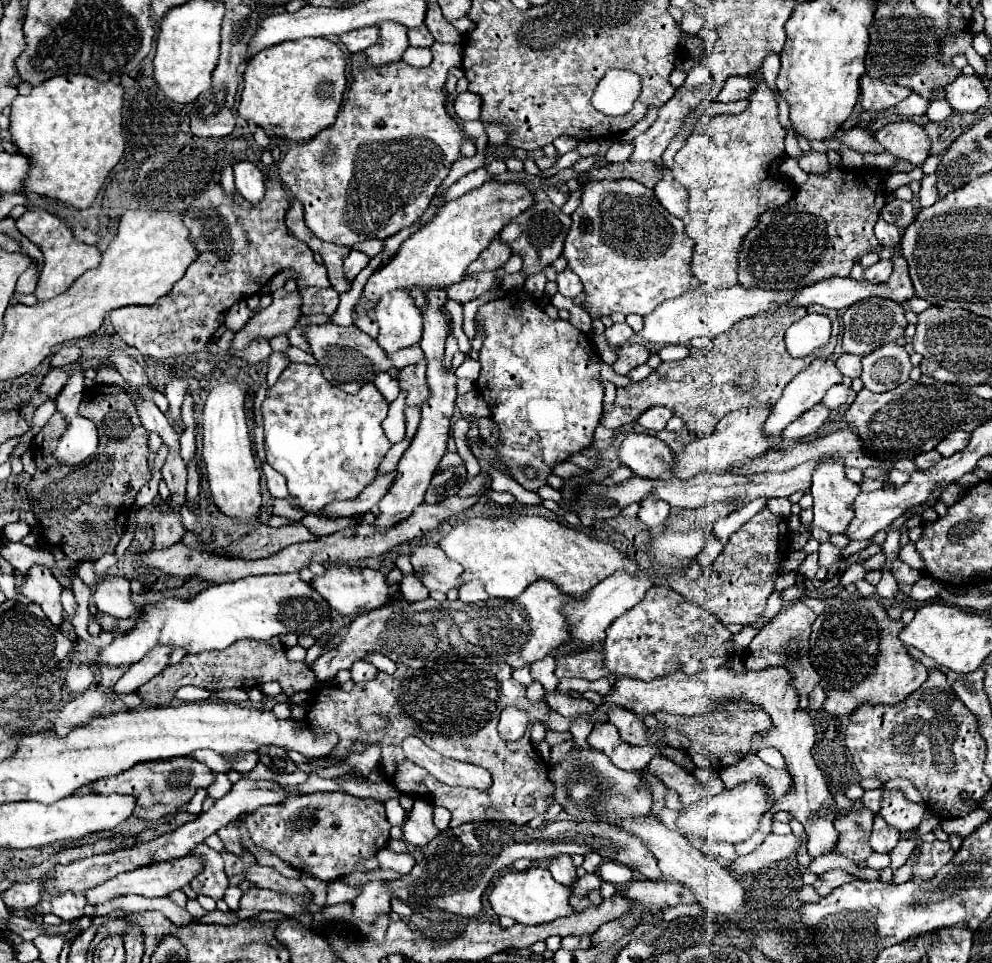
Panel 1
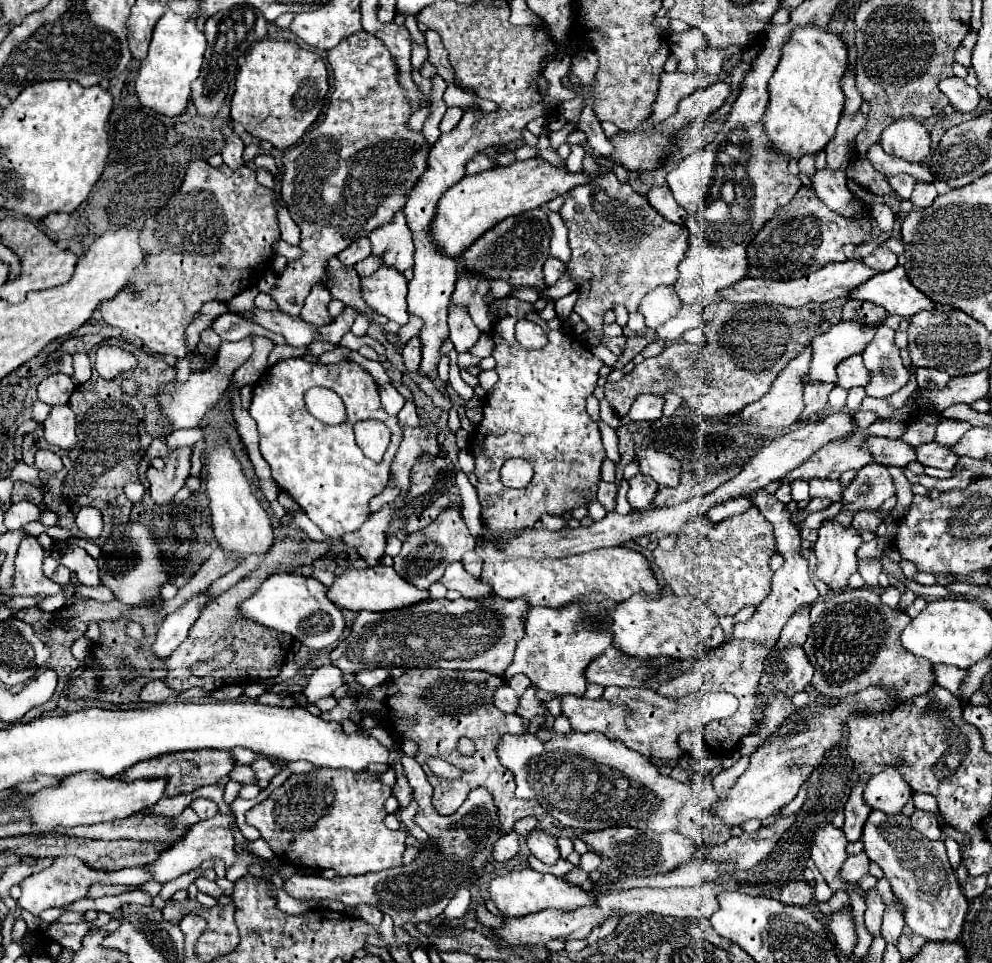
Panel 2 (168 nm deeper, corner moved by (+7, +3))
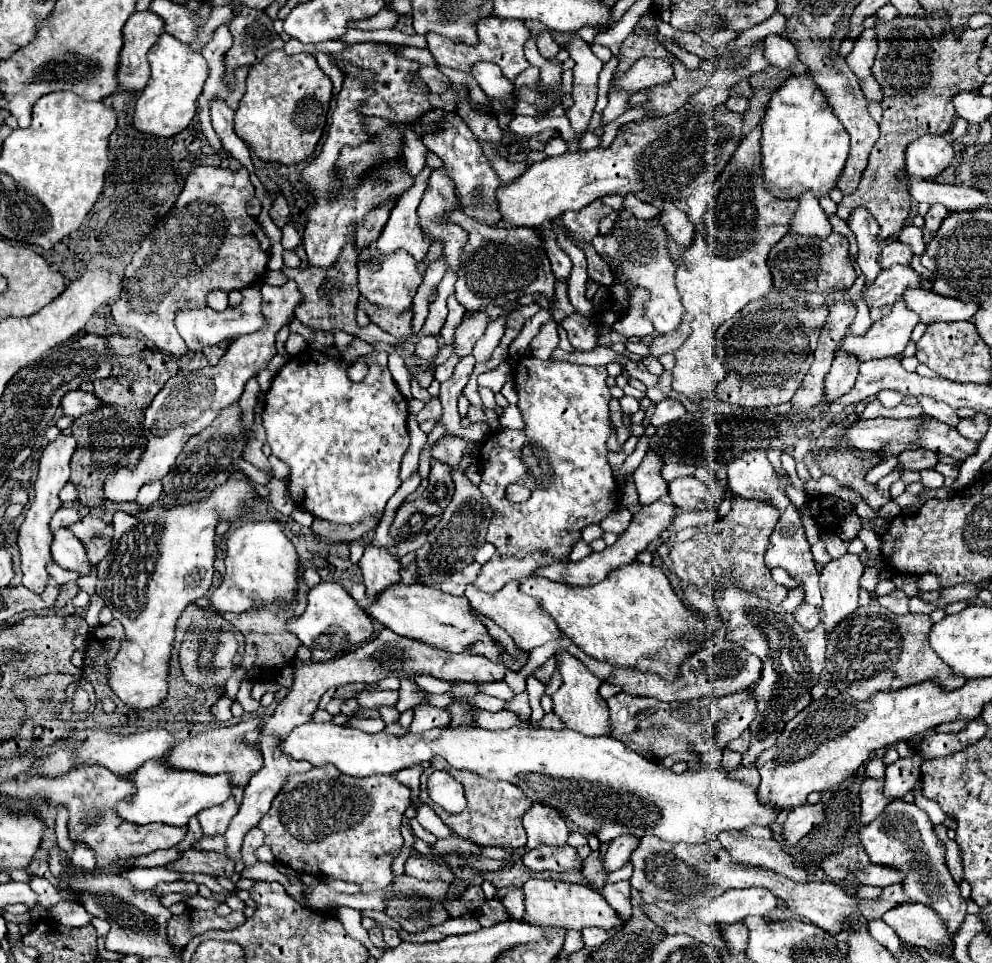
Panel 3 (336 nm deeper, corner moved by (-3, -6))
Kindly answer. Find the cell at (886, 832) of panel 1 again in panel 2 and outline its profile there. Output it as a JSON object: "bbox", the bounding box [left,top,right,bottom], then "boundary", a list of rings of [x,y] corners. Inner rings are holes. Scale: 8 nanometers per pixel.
{"bbox":[862,811,968,943],"boundary":[[[872,811],[866,819],[862,839],[864,851],[870,861],[878,863],[892,885],[892,891],[902,899],[906,911],[906,925],[922,935],[926,941],[954,943],[960,939],[962,925],[968,913],[968,901],[960,893],[958,879],[950,867],[944,841],[930,841],[910,827],[910,819],[902,813],[886,815],[882,811]]]}

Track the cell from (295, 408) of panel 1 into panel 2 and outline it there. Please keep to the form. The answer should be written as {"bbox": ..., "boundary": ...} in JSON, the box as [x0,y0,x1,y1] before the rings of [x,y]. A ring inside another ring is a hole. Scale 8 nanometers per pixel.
{"bbox":[248,357,402,539],"boundary":[[[300,357],[284,359],[270,367],[254,385],[254,399],[248,411],[258,423],[260,451],[268,461],[280,491],[286,491],[306,515],[334,539],[360,529],[370,515],[368,501],[386,487],[390,463],[402,441],[398,419],[384,411],[372,375],[358,363],[318,365]],[[312,387],[328,387],[340,395],[346,405],[344,423],[336,427],[326,425],[306,409],[304,395]],[[368,419],[382,421],[392,433],[390,445],[378,463],[368,459],[354,441],[354,425]]]}

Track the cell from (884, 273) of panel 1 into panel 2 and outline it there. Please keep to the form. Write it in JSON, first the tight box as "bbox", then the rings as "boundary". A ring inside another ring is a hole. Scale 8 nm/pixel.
{"bbox":[862,249,898,271],"boundary":[[[876,249],[872,255],[868,255],[868,257],[864,257],[862,259],[870,269],[874,269],[874,271],[890,271],[890,269],[894,269],[896,265],[898,265],[898,257],[894,255],[894,253],[890,253],[890,251],[886,251],[886,249]]]}

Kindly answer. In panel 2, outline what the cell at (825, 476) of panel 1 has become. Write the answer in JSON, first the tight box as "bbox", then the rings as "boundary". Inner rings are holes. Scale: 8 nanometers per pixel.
{"bbox":[816,519,860,591],"boundary":[[[824,519],[818,529],[816,575],[832,591],[844,589],[848,577],[858,569],[856,549],[860,547],[860,533],[852,525],[842,525],[834,519]]]}

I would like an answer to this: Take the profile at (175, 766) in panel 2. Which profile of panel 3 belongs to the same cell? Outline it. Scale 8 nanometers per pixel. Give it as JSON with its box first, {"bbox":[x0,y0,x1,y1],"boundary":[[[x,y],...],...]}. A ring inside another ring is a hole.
{"bbox":[166,718,264,786],"boundary":[[[252,718],[252,720],[244,720],[240,724],[222,726],[216,730],[188,736],[178,746],[174,746],[166,758],[172,766],[182,768],[182,770],[194,770],[194,772],[202,772],[202,774],[230,772],[234,786],[246,786],[248,780],[256,774],[256,770],[260,770],[262,754],[256,746],[244,746],[244,742],[240,742],[240,738],[244,738],[244,734],[248,730],[256,730],[256,726],[264,726],[264,718]]]}

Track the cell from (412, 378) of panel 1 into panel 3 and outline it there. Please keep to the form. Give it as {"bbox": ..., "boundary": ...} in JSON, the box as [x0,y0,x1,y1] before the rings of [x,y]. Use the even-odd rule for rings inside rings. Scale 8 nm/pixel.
{"bbox":[416,336,438,360],"boundary":[[[422,336],[416,342],[416,354],[424,360],[432,360],[438,354],[438,338],[436,336]]]}

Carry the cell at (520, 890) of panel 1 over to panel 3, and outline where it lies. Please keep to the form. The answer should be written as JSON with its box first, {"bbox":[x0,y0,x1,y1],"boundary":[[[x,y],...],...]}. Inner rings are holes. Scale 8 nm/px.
{"bbox":[522,878,624,930],"boundary":[[[532,878],[528,884],[524,884],[524,894],[526,894],[526,914],[522,922],[528,922],[528,924],[562,926],[562,928],[574,928],[574,930],[584,930],[590,926],[612,930],[624,924],[620,914],[612,910],[612,906],[608,906],[604,896],[592,890],[590,886]]]}

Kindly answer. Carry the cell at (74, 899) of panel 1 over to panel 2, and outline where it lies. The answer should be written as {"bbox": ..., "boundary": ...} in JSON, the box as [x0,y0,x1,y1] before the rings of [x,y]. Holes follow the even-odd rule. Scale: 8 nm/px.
{"bbox":[18,857,148,915],"boundary":[[[56,857],[54,863],[40,871],[34,873],[30,877],[26,877],[20,887],[22,887],[22,897],[18,899],[18,905],[24,907],[26,911],[30,911],[32,915],[40,915],[44,909],[50,907],[68,907],[74,901],[82,899],[88,895],[88,889],[92,885],[142,885],[148,881],[148,875],[144,871],[144,867],[136,867],[136,869],[120,869],[120,871],[112,871],[112,873],[102,873],[98,869],[90,868],[86,863],[80,861],[78,857]]]}

